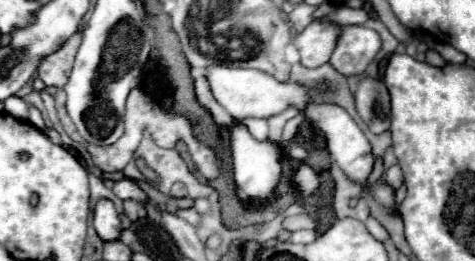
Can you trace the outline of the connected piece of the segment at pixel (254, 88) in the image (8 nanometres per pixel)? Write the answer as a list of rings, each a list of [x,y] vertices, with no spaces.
[[[209,65],[207,79],[211,83],[211,91],[215,99],[229,111],[235,121],[243,121],[247,117],[273,117],[287,109],[289,105],[297,107],[299,111],[311,101],[309,89],[297,83],[279,83],[271,75],[257,71],[257,69],[237,69],[237,67],[223,67],[223,65]]]

